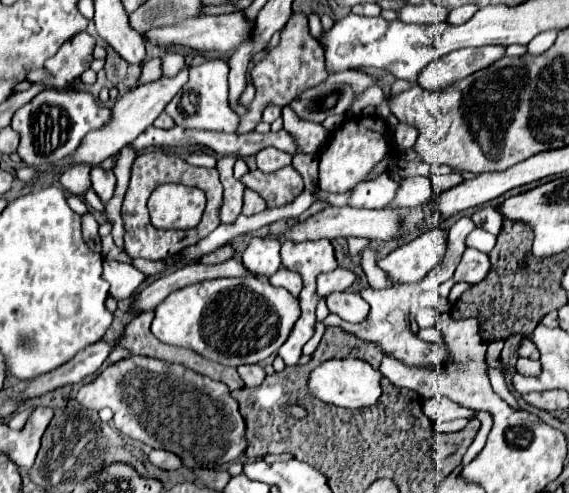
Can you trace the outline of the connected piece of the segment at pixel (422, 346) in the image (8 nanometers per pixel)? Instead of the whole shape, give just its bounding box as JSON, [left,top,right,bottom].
[323,286,448,367]

